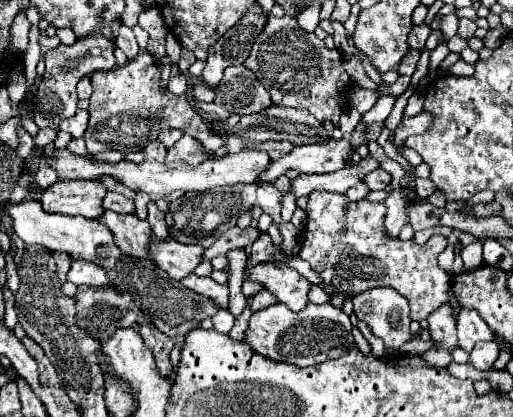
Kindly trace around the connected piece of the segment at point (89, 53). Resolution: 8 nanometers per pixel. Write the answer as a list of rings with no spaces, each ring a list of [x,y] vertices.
[[[92,31],[88,37],[80,37],[76,43],[72,45],[58,45],[56,49],[48,51],[44,55],[46,61],[46,71],[38,83],[38,91],[34,95],[34,103],[32,107],[32,119],[34,123],[42,129],[42,127],[52,127],[58,129],[58,121],[72,117],[76,113],[76,83],[84,77],[84,75],[92,75],[96,71],[110,71],[116,65],[116,57],[114,57],[114,47],[112,41],[106,39],[100,31]]]

